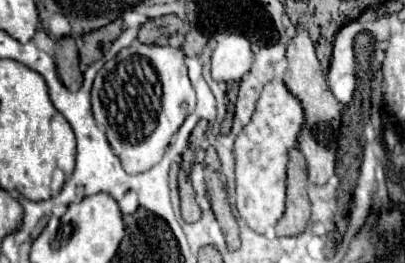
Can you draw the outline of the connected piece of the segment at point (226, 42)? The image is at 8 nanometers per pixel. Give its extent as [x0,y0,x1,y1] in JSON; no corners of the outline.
[211,33,253,81]

